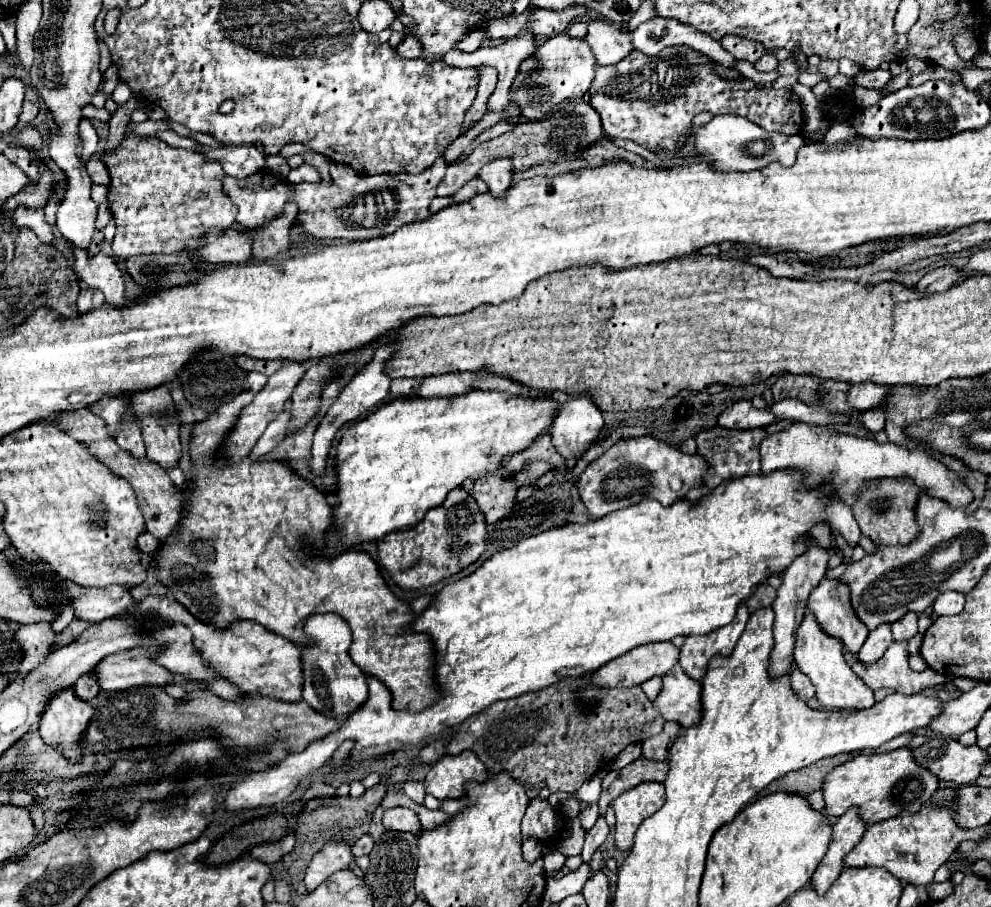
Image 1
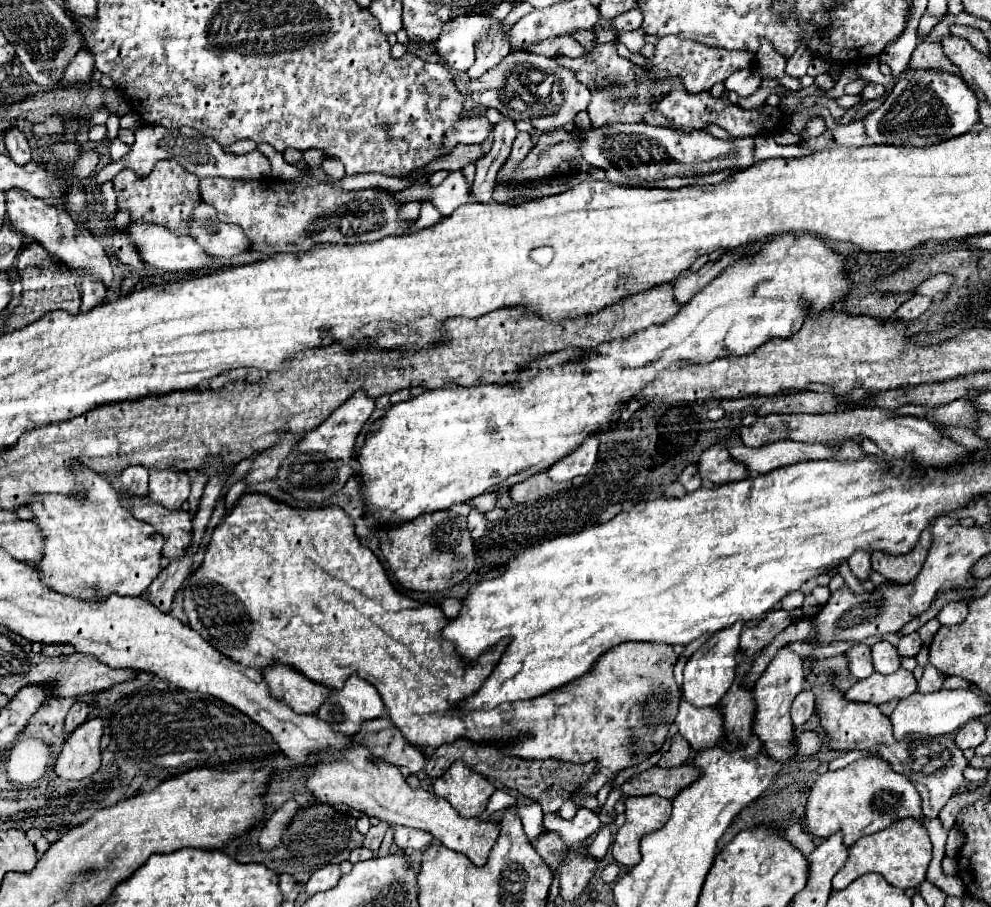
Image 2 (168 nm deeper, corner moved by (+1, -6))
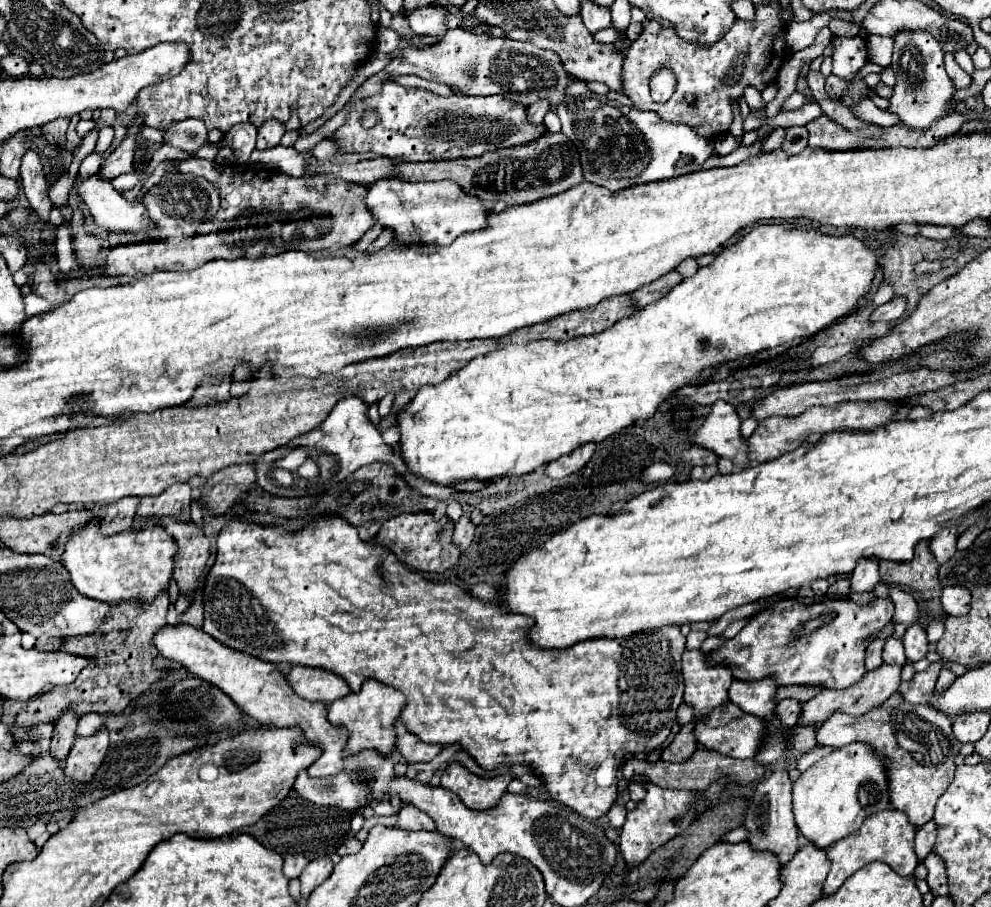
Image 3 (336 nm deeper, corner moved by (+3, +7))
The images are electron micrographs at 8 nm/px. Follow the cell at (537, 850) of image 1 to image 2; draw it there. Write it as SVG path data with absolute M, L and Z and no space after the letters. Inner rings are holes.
M537 802L529 804L529 806L519 806L517 808L521 822L523 822L523 830L529 842L533 842L539 834L543 834L543 810L537 806Z

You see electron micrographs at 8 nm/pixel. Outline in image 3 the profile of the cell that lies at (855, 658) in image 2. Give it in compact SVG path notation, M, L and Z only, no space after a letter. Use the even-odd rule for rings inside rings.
M873 639L867 647L867 655L865 655L865 667L867 671L873 671L877 669L883 661L881 661L881 651L883 651L883 645L885 645L885 639Z

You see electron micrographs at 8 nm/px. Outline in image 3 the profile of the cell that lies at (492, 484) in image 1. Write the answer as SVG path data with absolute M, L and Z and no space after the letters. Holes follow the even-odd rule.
M463 513L453 531L453 545L457 545L461 551L465 551L471 545L473 535L475 535L475 527L469 521L469 513Z

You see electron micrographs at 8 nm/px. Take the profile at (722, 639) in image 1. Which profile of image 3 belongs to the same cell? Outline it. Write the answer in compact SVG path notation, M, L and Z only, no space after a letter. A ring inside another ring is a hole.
M685 649L683 653L683 701L693 707L693 719L705 719L713 709L729 701L727 691L733 683L733 675L723 665L707 665L707 655L699 649Z

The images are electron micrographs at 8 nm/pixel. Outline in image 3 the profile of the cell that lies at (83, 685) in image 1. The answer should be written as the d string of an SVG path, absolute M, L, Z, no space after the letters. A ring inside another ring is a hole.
M73 713L63 715L63 719L55 725L55 735L51 739L51 757L57 761L63 761L69 751L71 745L75 741L75 729L77 729L77 719Z

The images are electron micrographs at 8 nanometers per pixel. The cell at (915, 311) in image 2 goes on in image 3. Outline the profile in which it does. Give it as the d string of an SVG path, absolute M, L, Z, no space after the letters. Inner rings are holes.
M893 297L889 303L879 305L879 307L871 313L871 321L873 321L873 323L877 323L877 321L893 323L893 321L897 321L897 319L903 317L905 305L907 305L907 301L905 301L903 297Z

